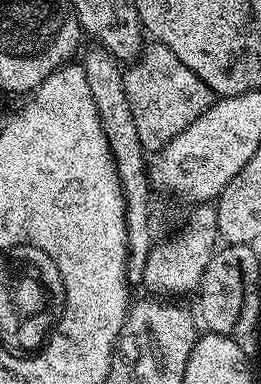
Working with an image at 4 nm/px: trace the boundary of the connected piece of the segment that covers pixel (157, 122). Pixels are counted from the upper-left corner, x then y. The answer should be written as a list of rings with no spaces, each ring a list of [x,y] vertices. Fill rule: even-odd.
[[[155,41],[143,48],[135,62],[123,72],[123,77],[138,140],[148,153],[162,150],[186,129],[186,125],[202,117],[214,101],[211,89],[193,71],[186,69],[186,65],[182,65],[166,45]]]

